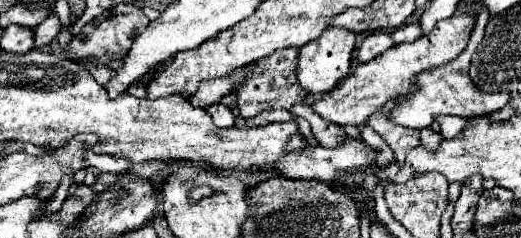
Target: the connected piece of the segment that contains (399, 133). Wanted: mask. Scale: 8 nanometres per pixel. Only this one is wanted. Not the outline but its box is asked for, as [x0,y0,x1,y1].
[367,102,419,166]

